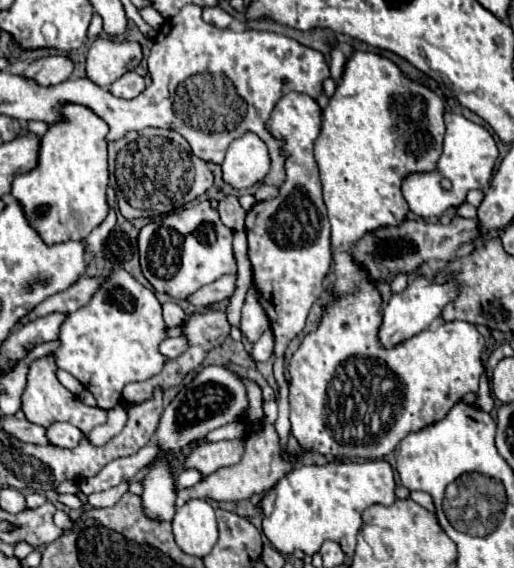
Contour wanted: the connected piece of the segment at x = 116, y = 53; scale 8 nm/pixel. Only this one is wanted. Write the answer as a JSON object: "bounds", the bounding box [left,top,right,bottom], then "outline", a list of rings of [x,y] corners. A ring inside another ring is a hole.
{"bounds":[87,38,143,88],"outline":[[[97,38],[87,54],[87,78],[107,88],[123,74],[137,70],[143,58],[139,42],[115,42],[111,38]]]}

